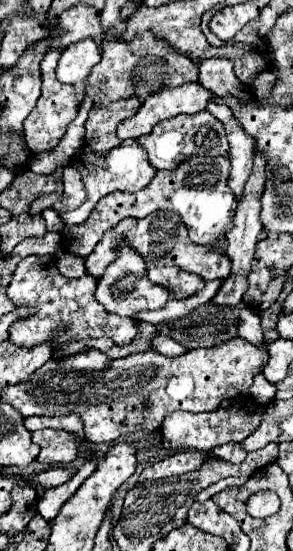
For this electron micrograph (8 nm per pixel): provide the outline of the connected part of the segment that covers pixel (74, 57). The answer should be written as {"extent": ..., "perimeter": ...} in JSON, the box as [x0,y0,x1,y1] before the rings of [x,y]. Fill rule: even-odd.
{"extent":[56,39,100,83],"perimeter":[[[82,39],[78,43],[72,43],[66,51],[62,51],[56,77],[60,83],[82,83],[88,79],[92,67],[100,61],[100,47],[94,43],[94,39]]]}

